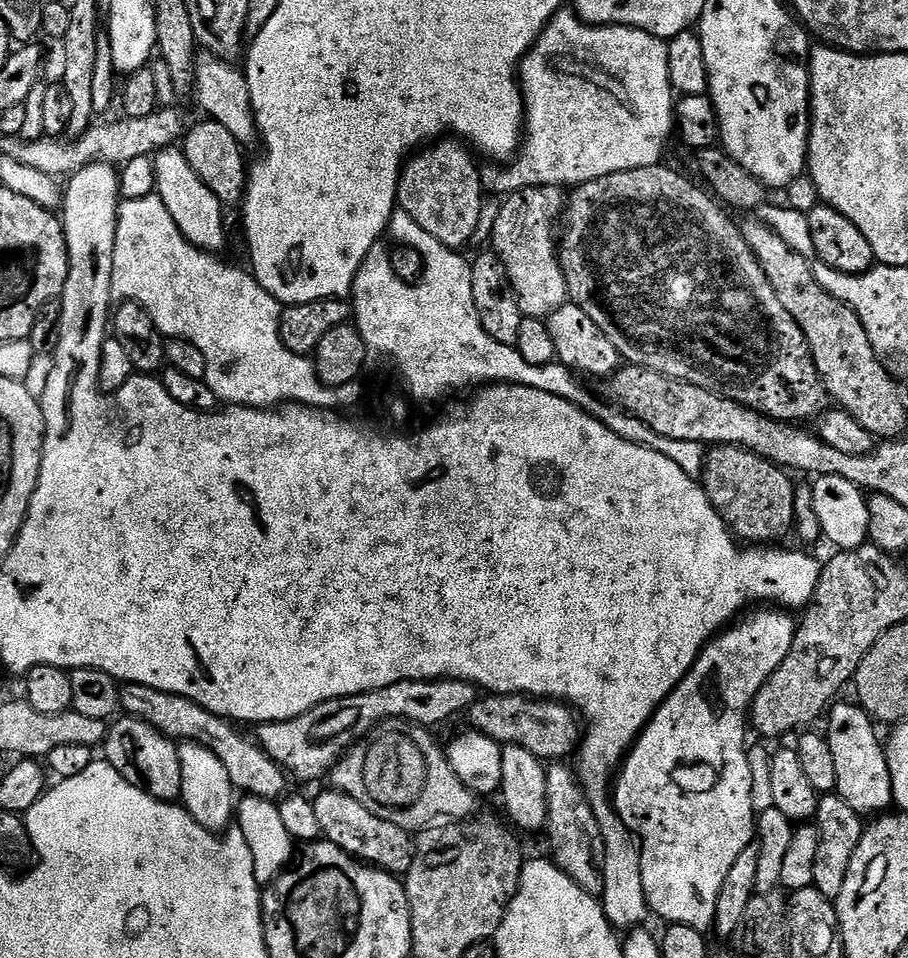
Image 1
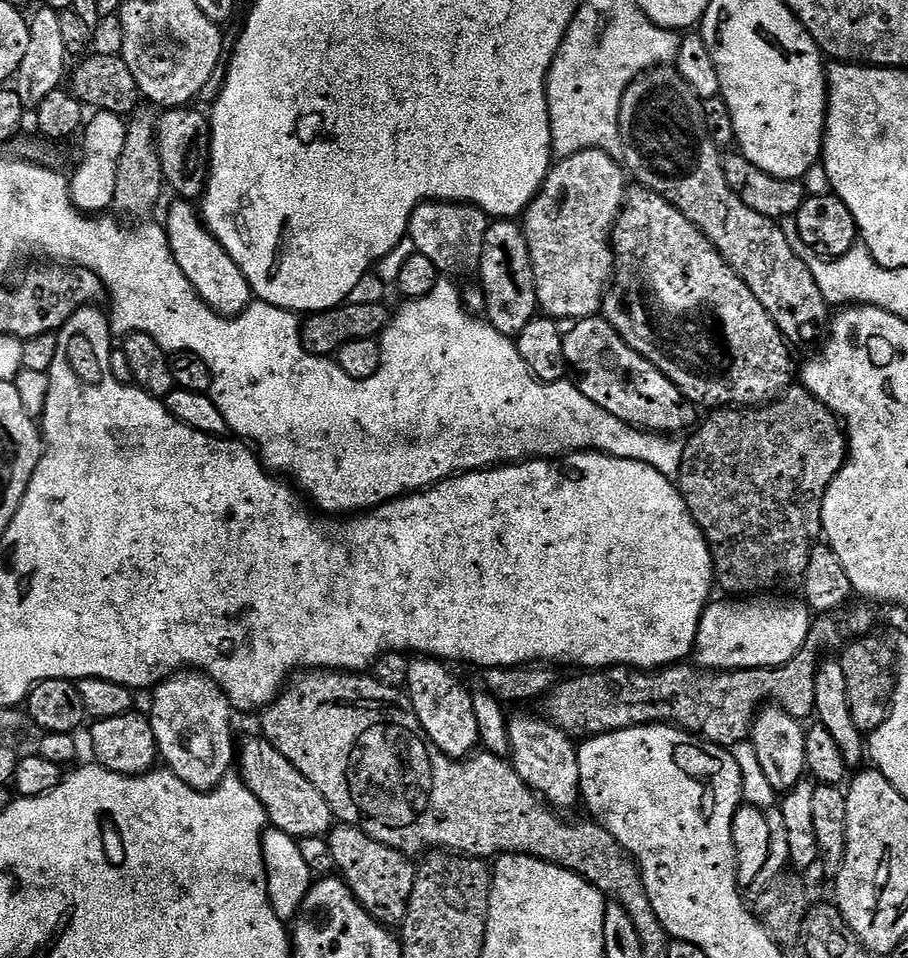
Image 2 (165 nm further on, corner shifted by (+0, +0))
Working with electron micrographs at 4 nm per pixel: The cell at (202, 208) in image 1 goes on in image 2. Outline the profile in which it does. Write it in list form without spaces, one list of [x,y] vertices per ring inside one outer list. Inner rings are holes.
[[[183,198],[175,201],[168,208],[168,220],[166,219],[166,231],[170,250],[178,262],[178,266],[190,278],[194,290],[206,301],[215,312],[221,316],[241,316],[253,303],[254,293],[248,285],[246,274],[230,258],[230,254],[218,242],[218,238],[209,230],[207,223],[196,213],[196,204]]]

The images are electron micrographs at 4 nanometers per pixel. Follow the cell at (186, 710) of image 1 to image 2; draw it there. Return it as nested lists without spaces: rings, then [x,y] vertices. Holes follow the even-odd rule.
[[[248,740],[238,752],[238,772],[244,784],[255,794],[268,811],[268,819],[286,834],[303,838],[327,837],[334,827],[332,806],[319,792],[318,786],[308,781],[286,754],[282,754],[269,740]]]

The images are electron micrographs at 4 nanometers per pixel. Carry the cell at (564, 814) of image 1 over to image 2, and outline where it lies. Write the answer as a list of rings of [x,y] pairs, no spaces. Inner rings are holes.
[[[520,716],[509,723],[508,733],[512,742],[511,763],[518,775],[553,808],[572,808],[582,800],[577,745],[573,737],[563,732],[557,724],[537,716]]]

